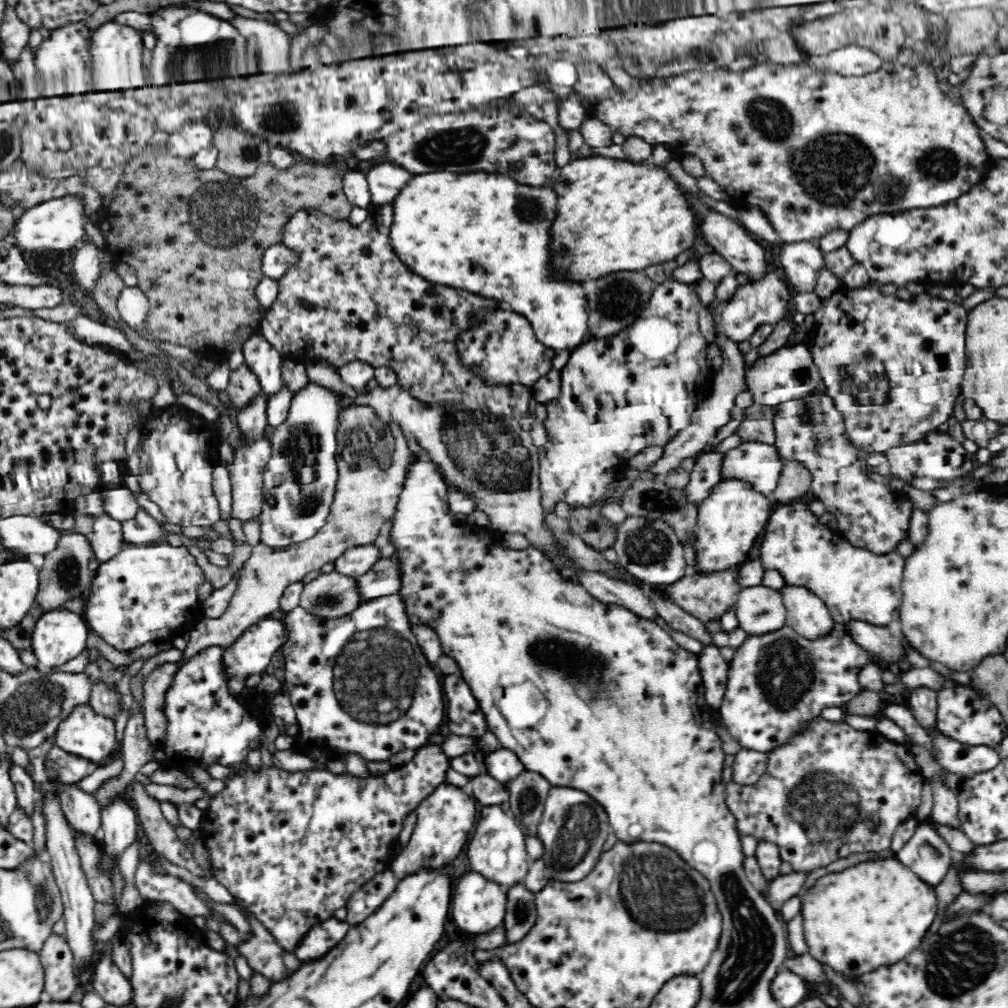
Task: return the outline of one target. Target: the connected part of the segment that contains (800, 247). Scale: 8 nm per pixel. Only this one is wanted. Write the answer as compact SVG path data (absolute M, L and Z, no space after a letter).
M815 240L784 246L780 261L785 282L794 295L815 291L820 270L825 266L824 252L820 251Z

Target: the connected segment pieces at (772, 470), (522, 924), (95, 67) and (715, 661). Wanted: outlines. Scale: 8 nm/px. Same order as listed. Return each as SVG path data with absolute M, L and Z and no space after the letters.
M744 441L722 460L722 479L752 483L754 491L768 497L777 487L784 460L777 446L762 441Z
M518 881L505 889L507 904L503 925L508 933L506 943L516 943L536 920L535 892L526 887L525 881Z
M114 20L101 24L92 31L88 48L92 57L92 80L96 92L128 90L148 85L145 67L147 51L143 47L142 39L135 28Z
M713 644L697 652L699 673L706 702L715 710L723 701L728 680L729 662Z

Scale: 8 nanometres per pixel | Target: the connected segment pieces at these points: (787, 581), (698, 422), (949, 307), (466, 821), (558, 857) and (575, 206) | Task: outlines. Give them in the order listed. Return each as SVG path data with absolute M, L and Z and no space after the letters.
M796 502L775 505L759 542L765 570L779 572L783 586L800 586L819 596L836 623L864 620L882 627L893 618L899 618L905 558L894 550L874 554L858 548L820 523L805 504Z
M717 333L714 343L719 346L724 363L719 372L714 375L711 393L697 404L691 416L691 423L663 446L662 456L648 467L647 471L652 476L663 479L673 468L680 466L685 458L695 458L701 452L705 452L720 428L730 422L736 395L747 390L747 386L744 385L743 355L738 351L737 342L732 341L728 335Z
M870 279L870 282L864 286L850 288L842 285L836 292L830 293L828 296L822 295L820 308L812 313L813 327L806 345L811 352L814 365L819 369L819 376L822 381L820 391L833 398L835 407L842 413L846 434L854 443L854 446L867 453L881 452L884 454L891 448L915 443L926 438L928 433L937 432L938 426L952 416L954 400L960 395L964 372L967 368L965 328L969 312L961 308L956 301L936 299L927 295L926 292L916 300L906 301L899 299L896 295L885 294L882 287L882 283L876 283Z
M444 782L436 790L419 802L416 808L416 826L401 854L393 862L396 878L412 876L424 868L443 868L452 864L468 842L470 832L476 824L477 801L465 788Z
M553 787L545 800L537 831L544 847L548 876L574 882L583 879L595 867L608 836L614 830L608 813L592 796L576 788Z
M588 156L574 158L558 168L554 178L558 193L558 212L554 222L552 262L568 272L570 280L598 280L602 276L620 271L643 271L658 262L675 261L685 251L693 250L699 230L696 211L686 197L686 190L664 166L649 161Z

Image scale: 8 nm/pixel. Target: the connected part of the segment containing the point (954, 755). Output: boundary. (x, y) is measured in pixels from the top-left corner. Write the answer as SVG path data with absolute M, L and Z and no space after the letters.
M940 734L932 738L937 749L936 761L944 769L958 774L963 779L971 780L981 774L980 772L994 768L1002 759L994 749L970 748Z

